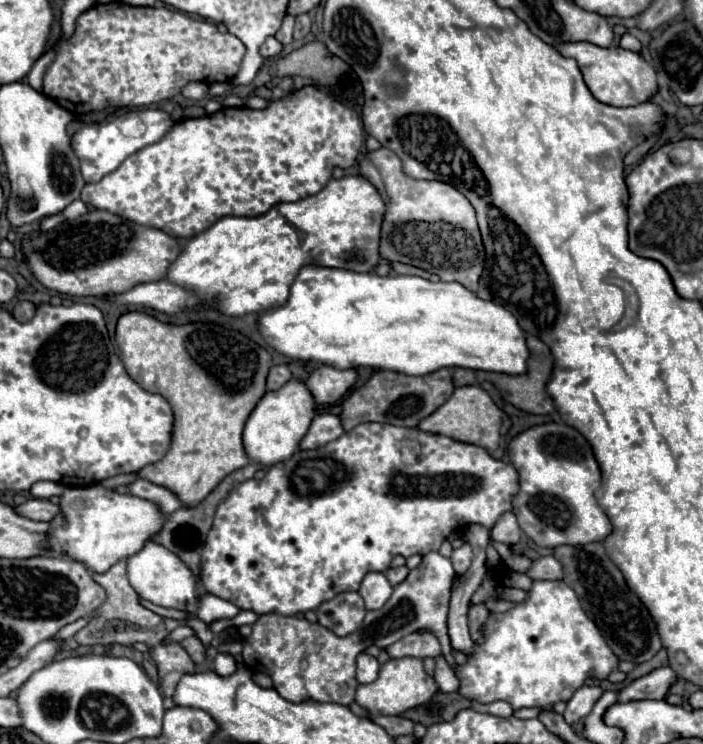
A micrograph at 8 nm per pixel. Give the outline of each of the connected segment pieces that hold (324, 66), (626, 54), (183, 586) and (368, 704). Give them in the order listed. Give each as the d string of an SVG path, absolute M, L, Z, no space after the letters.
M310 42L298 50L292 50L284 58L278 58L276 76L304 76L320 86L330 86L330 80L338 80L346 68L350 68L344 60L330 54L322 42Z
M562 42L556 50L578 62L578 68L584 74L586 84L590 84L590 92L596 100L610 106L634 106L646 102L658 90L654 68L636 52L624 48L598 48L590 42Z
M148 540L140 552L132 554L126 560L126 570L128 570L128 580L130 580L132 588L144 600L164 606L164 608L176 608L176 610L188 610L188 612L198 610L200 592L198 592L196 578L190 574L186 564L182 564L182 560L178 560L178 556L174 556L170 550L162 548L154 540Z
M404 656L398 660L388 660L386 664L380 666L380 674L374 682L364 684L356 690L356 698L354 702L360 704L362 708L380 714L380 716L388 716L388 714L402 714L410 708L416 708L424 702L428 702L434 692L438 690L436 682L432 676L428 676L424 672L422 660L420 658L412 658L412 656Z

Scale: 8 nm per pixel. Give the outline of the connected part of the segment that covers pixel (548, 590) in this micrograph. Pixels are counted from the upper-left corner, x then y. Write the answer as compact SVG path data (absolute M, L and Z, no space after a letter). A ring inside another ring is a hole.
M536 580L532 584L532 588L528 590L528 598L524 602L518 602L514 608L510 608L508 612L502 612L502 614L490 614L484 628L482 628L482 642L476 644L474 642L474 648L472 648L472 654L466 656L466 662L464 664L456 664L456 678L460 682L460 688L458 692L468 698L468 700L478 700L478 702L494 702L494 700L504 700L508 702L514 710L518 708L532 708L532 706L550 706L550 704L556 704L558 700L562 702L568 702L570 696L588 680L588 676L592 678L598 678L598 680L604 680L612 670L616 670L618 666L618 658L614 656L614 652L610 652L606 640L602 640L602 636L598 636L598 628L594 628L594 622L582 612L582 606L578 602L578 596L574 594L574 590L570 586L566 586L562 580Z

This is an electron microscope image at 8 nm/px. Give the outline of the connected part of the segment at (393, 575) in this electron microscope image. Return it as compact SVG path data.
M400 566L400 568L388 568L384 574L386 574L386 578L390 580L390 584L396 586L396 584L400 584L400 582L408 576L408 568L406 568L406 566Z

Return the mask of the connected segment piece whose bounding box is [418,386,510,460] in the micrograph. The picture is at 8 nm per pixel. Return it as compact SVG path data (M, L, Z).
M462 386L456 388L454 394L436 412L424 418L418 428L424 432L450 436L458 442L482 446L492 458L500 460L506 454L506 434L510 430L510 418L492 402L486 390L482 390L480 386Z

